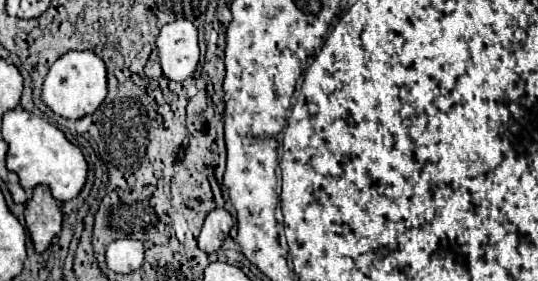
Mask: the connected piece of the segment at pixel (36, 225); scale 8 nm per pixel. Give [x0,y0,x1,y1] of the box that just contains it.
[25,185,61,253]

